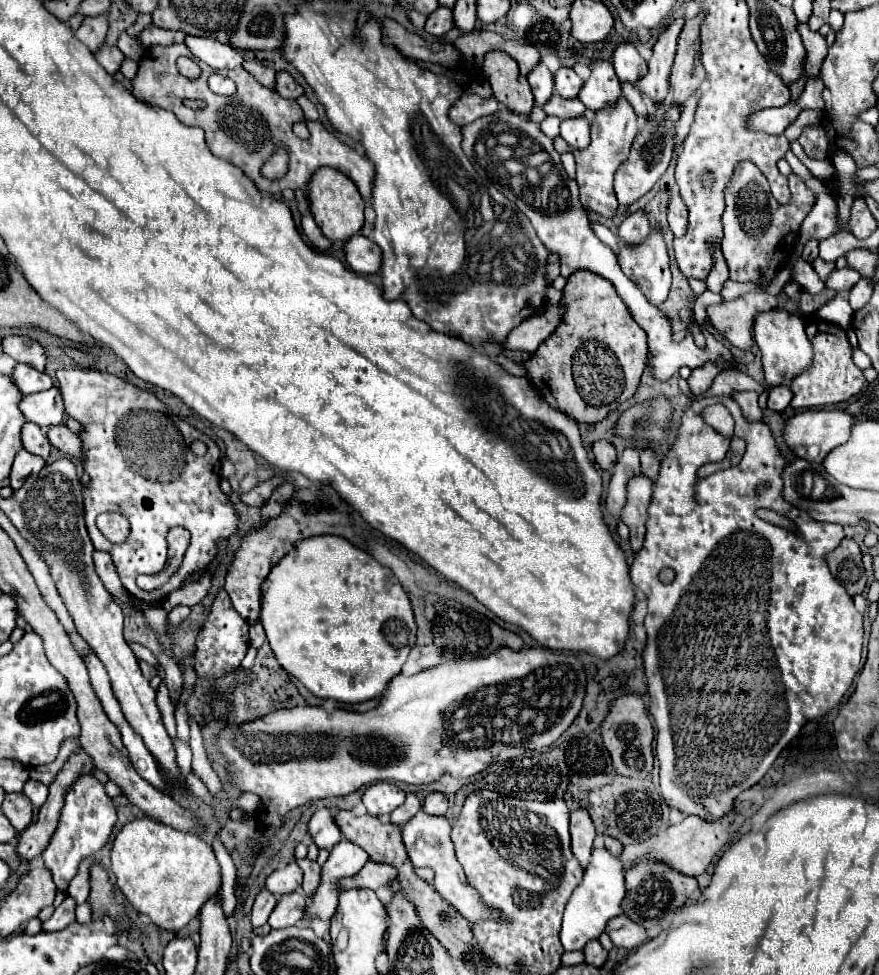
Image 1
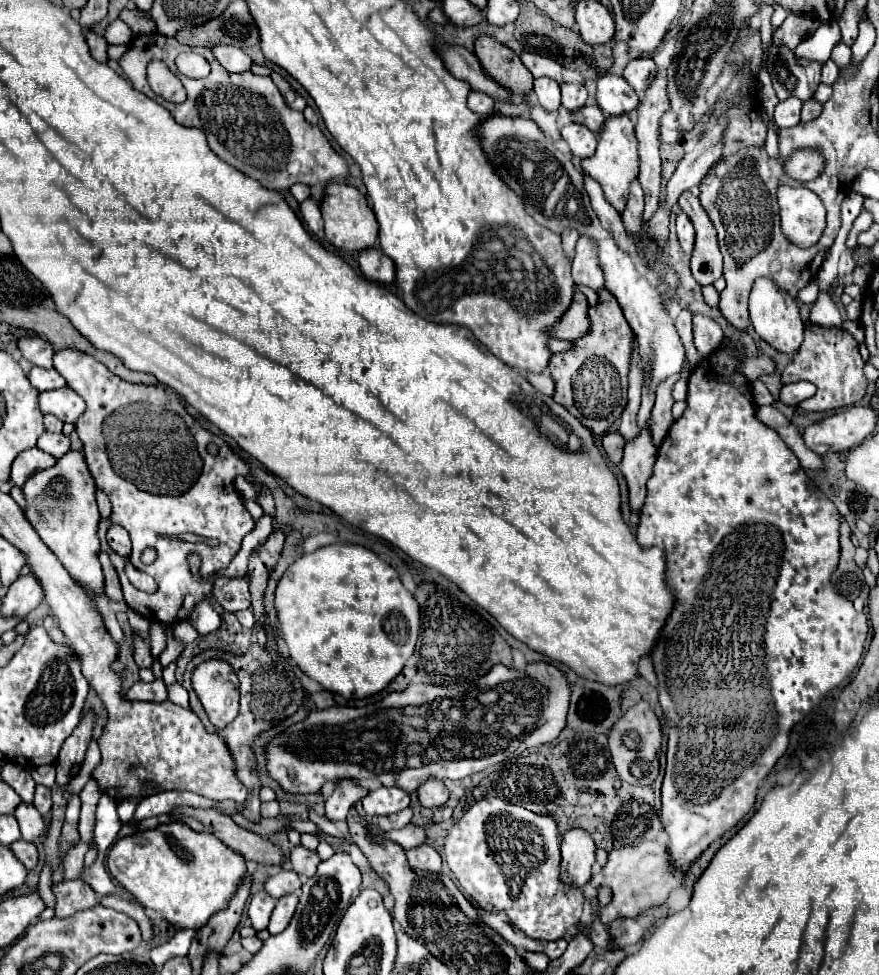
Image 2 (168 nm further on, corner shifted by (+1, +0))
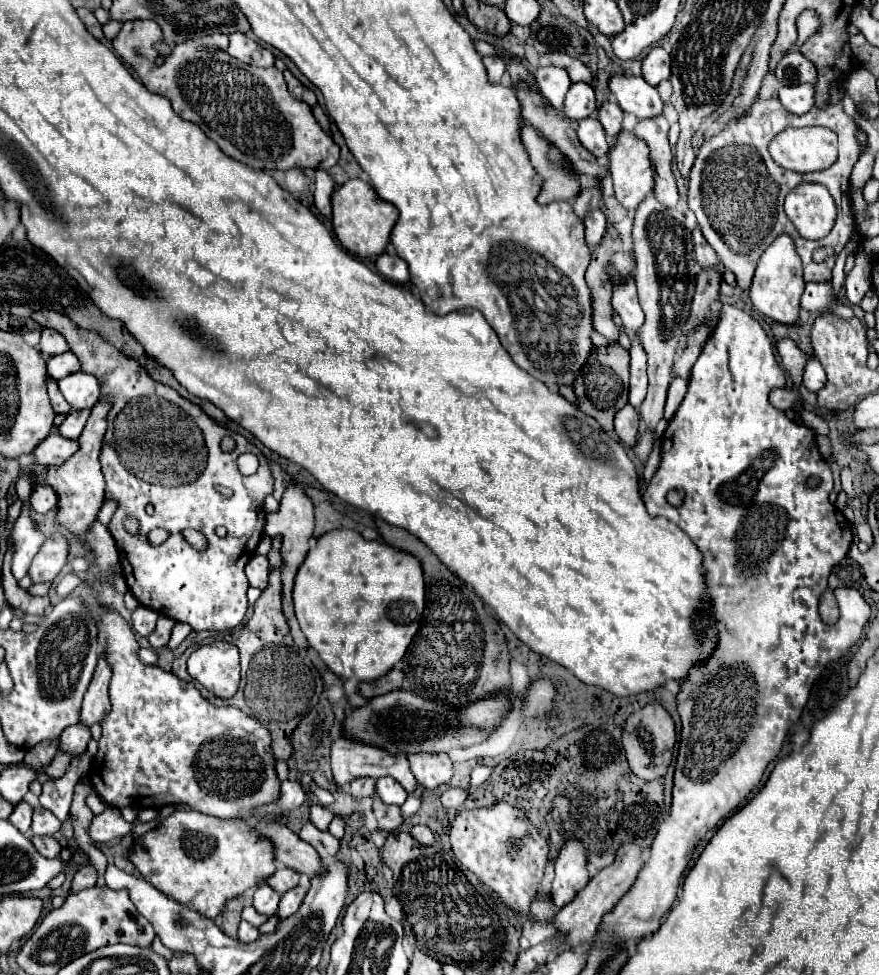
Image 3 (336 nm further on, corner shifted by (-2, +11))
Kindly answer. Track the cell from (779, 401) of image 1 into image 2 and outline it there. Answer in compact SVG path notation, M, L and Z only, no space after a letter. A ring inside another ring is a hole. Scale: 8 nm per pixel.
M802 380L802 382L794 382L794 384L786 384L780 392L780 400L784 404L790 404L790 406L798 406L804 398L810 398L812 394L816 392L816 386Z

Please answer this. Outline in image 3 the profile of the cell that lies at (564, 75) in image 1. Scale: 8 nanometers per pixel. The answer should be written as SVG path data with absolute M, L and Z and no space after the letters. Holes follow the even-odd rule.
M573 83L567 97L565 97L563 113L571 121L577 121L577 119L593 115L595 109L597 109L597 103L595 103L593 87L589 83Z

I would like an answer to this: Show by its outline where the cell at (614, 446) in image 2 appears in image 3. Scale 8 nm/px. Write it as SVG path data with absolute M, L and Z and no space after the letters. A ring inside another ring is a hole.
M625 405L625 407L615 415L615 433L617 433L617 437L619 437L625 445L633 447L635 441L637 441L637 427L639 427L639 415L637 415L637 411L635 411L633 407Z

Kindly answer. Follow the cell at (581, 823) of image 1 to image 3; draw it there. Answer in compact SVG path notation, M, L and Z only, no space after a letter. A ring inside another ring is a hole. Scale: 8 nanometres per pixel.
M579 839L565 841L555 861L555 879L551 885L551 899L557 907L567 905L589 881L585 847Z

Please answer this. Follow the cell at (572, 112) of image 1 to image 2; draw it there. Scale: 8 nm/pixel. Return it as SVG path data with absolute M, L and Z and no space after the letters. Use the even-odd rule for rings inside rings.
M586 106L584 110L580 112L572 112L574 116L574 122L578 124L586 124L588 128L592 128L592 132L600 132L604 122L606 122L606 116L602 114L602 110L598 110L598 106Z

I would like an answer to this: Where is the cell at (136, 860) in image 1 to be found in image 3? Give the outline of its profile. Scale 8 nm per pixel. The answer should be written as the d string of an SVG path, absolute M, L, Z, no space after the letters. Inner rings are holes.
M177 809L169 817L161 819L161 823L139 837L135 843L129 847L129 861L143 873L153 887L157 887L163 895L169 895L177 899L179 903L185 903L193 907L195 911L207 918L213 919L219 915L223 905L247 889L255 887L255 881L259 877L271 877L275 867L275 857L273 857L273 845L257 835L249 823L245 821L229 821L229 819L217 819L203 815L199 811L191 809Z

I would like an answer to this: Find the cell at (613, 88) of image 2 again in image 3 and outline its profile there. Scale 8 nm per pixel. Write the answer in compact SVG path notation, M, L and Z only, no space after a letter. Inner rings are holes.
M611 75L609 91L617 99L617 105L639 119L649 119L663 113L663 101L655 87L637 75Z

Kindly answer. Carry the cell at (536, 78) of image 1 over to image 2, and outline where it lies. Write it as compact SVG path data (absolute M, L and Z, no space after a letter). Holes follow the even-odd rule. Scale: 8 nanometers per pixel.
M552 78L534 80L534 94L546 112L556 112L560 108L560 84Z

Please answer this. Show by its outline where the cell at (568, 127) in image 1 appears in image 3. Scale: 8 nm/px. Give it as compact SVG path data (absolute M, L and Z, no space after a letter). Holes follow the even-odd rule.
M585 117L585 119L579 119L577 121L577 137L581 141L581 145L591 151L595 157L601 157L601 155L607 155L607 137L605 137L605 131L601 127L601 123L597 121L597 117Z

